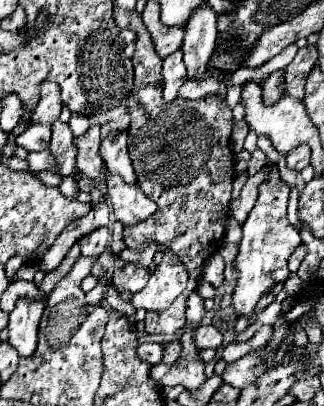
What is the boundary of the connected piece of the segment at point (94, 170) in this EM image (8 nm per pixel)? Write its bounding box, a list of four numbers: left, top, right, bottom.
[74,127,104,177]

